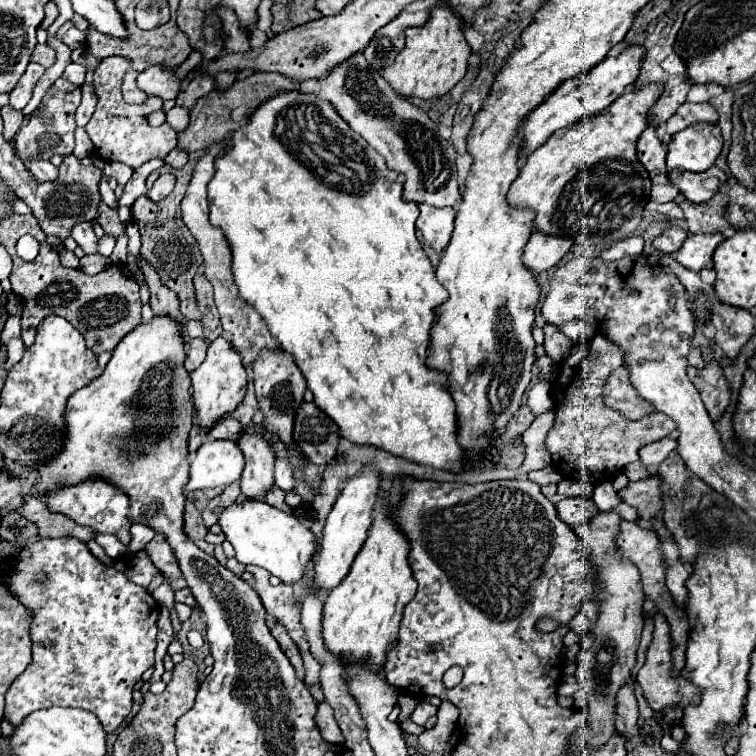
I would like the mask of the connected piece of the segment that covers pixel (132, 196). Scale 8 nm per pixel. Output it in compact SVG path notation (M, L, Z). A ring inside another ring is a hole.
M151 159L151 161L147 161L145 165L137 167L137 169L133 171L133 177L129 179L129 183L123 187L123 195L121 195L119 203L121 203L121 205L133 205L137 197L147 195L145 179L149 177L149 173L151 173L151 171L155 171L155 169L163 167L163 165L165 165L165 161L163 161L163 159Z

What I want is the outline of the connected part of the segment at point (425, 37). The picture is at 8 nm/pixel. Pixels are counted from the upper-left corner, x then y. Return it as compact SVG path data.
M441 5L431 9L431 19L425 27L411 27L405 31L407 45L397 55L393 65L383 67L383 79L393 87L393 91L403 97L419 97L433 99L449 93L467 73L467 61L471 55L471 47L467 45L461 33L461 17L449 5Z

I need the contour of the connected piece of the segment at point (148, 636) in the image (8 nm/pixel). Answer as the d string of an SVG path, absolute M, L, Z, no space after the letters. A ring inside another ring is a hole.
M75 537L47 539L27 543L19 555L5 583L9 589L33 611L31 639L33 639L33 663L15 679L7 691L5 719L15 727L23 719L47 707L79 707L99 717L107 733L113 733L133 707L133 687L141 681L141 675L155 665L155 635L159 607L147 589L131 583L121 571L105 567L91 555L85 543Z

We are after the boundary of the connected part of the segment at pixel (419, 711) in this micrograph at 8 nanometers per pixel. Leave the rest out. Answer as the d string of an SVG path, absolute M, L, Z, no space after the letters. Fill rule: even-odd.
M421 701L421 703L415 707L415 713L411 715L411 721L413 721L413 723L417 723L417 725L425 725L425 723L427 723L427 719L429 719L429 717L433 717L435 713L437 713L437 707L433 707L433 705L429 705L429 703Z

